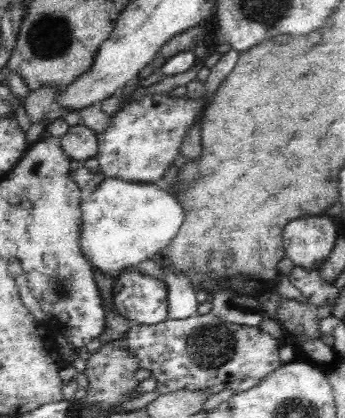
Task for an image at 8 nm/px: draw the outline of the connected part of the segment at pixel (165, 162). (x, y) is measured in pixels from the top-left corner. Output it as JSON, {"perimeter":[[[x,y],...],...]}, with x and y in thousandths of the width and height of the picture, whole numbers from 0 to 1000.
{"perimeter":[[[670,117],[609,163],[612,175],[591,196],[594,220],[583,234],[504,234],[493,220],[441,220],[348,258],[322,278],[319,301],[281,323],[278,378],[290,390],[284,409],[307,423],[403,438],[472,426],[475,411],[504,395],[533,325],[545,321],[557,297],[586,278],[586,249],[597,249],[597,230],[609,230],[609,220],[632,211],[632,191],[643,191],[655,172],[672,172],[690,134],[696,127]]]}

